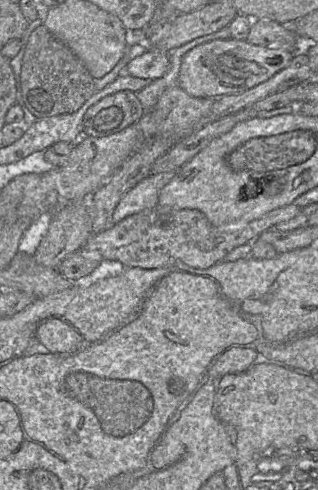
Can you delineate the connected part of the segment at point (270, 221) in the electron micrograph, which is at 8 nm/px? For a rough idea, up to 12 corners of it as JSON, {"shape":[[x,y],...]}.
{"shape":[[291,203],[227,232],[157,205],[94,233],[98,262],[208,268],[292,219]]}

